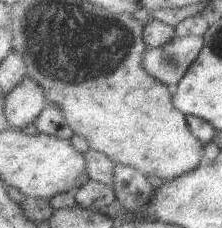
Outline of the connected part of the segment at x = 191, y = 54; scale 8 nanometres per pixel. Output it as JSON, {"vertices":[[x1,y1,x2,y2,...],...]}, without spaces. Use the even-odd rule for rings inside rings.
{"vertices":[[178,35,164,46,148,47,143,64,154,78,175,89,200,58,206,43,198,35]]}

